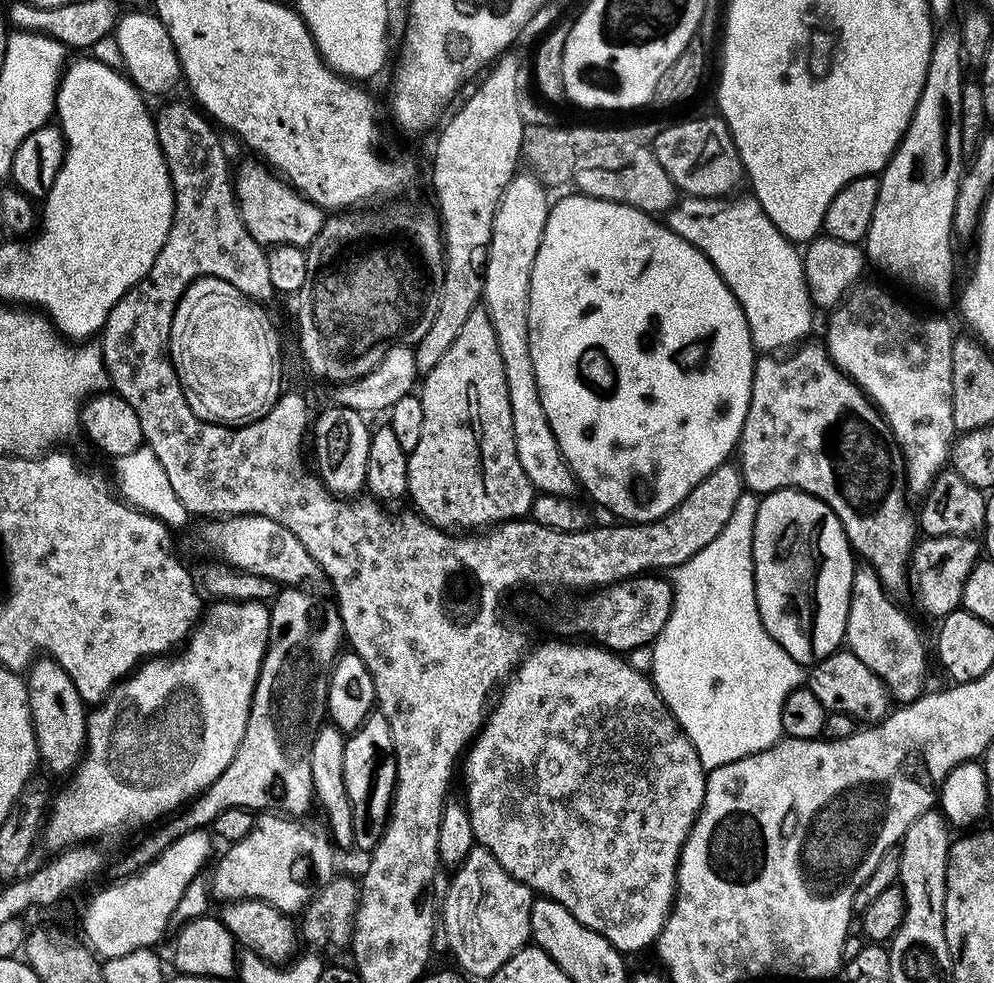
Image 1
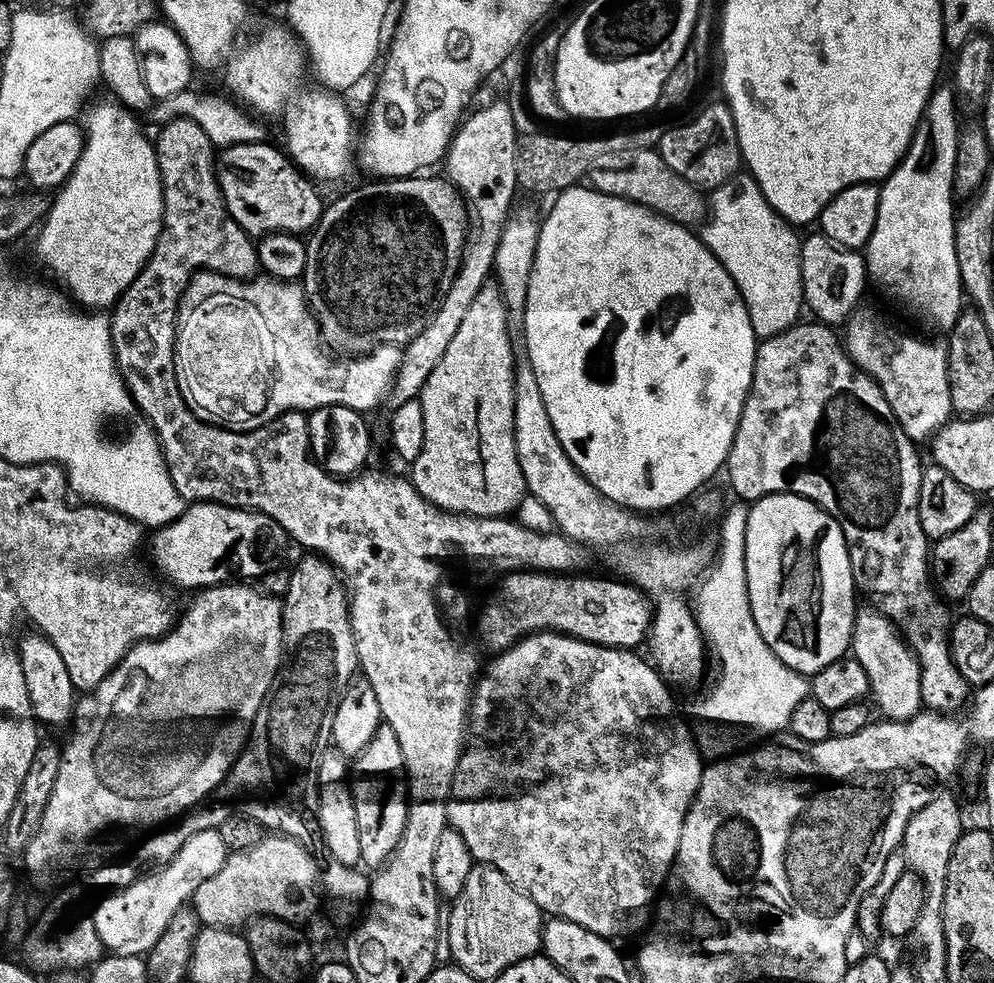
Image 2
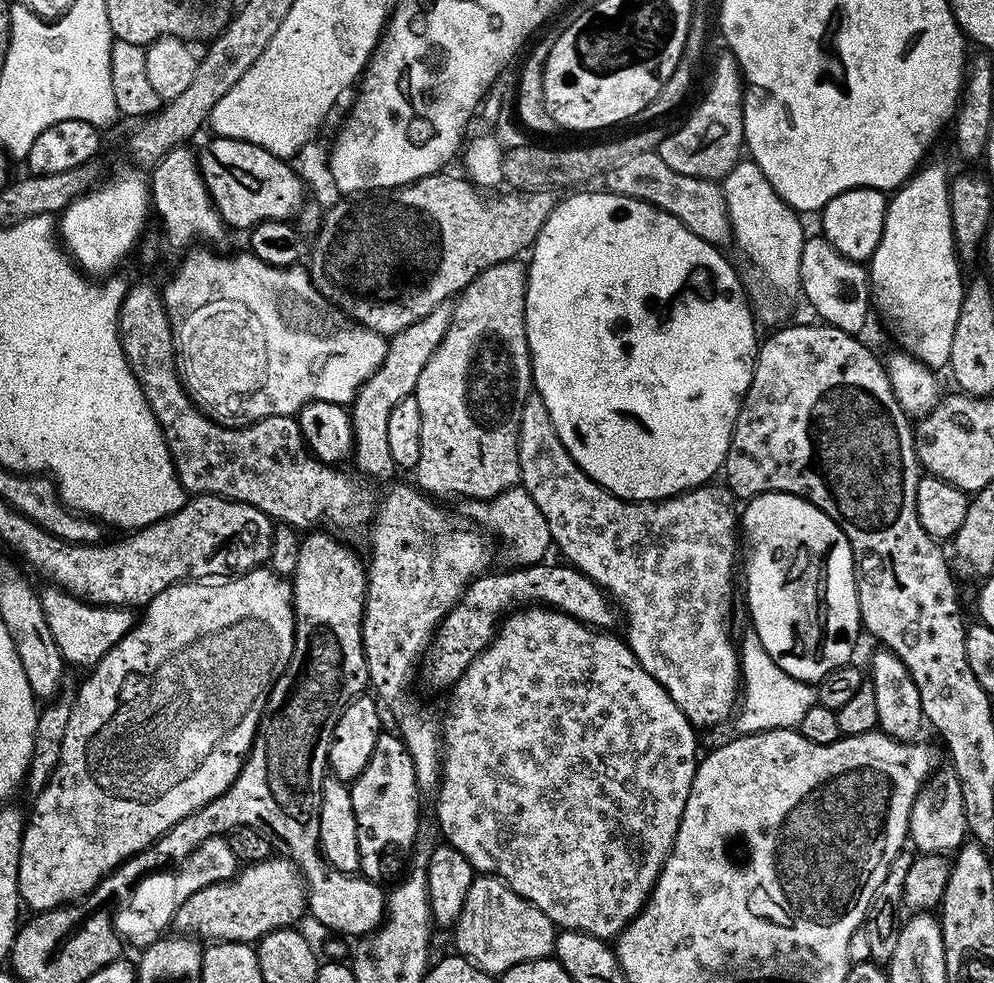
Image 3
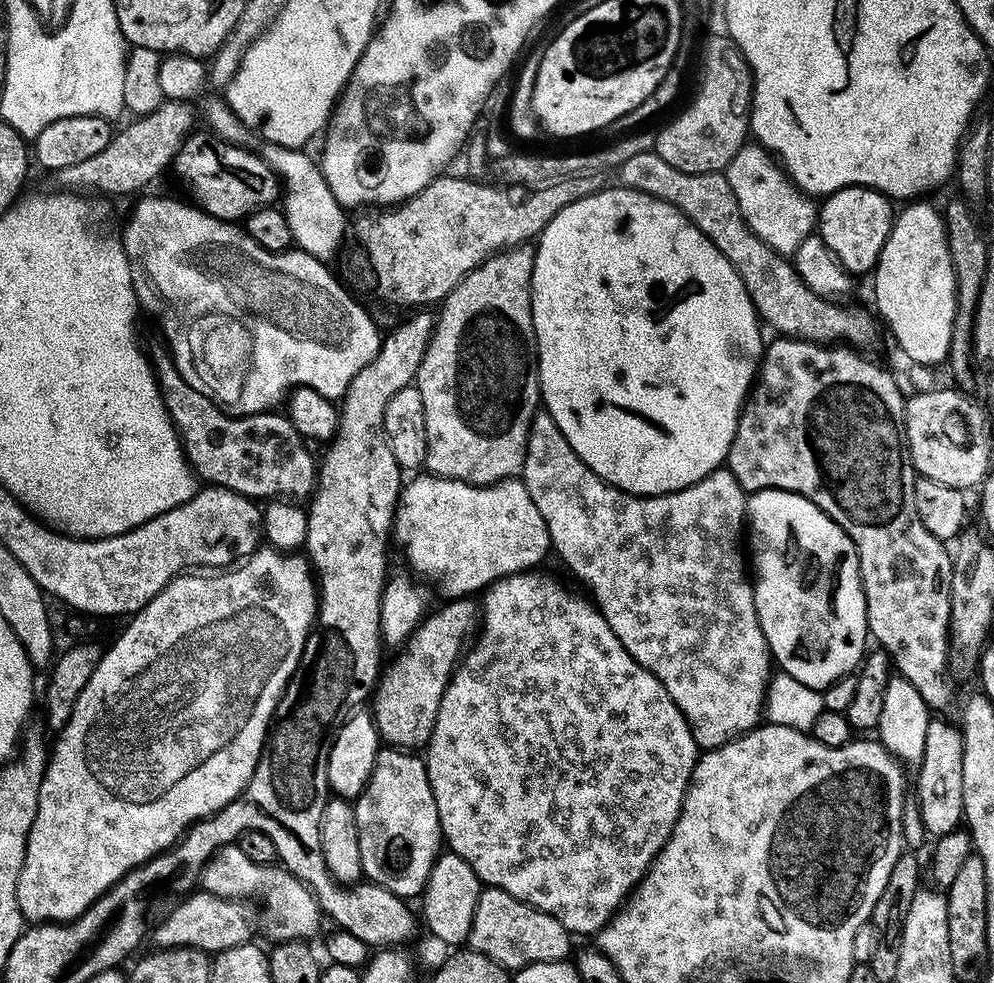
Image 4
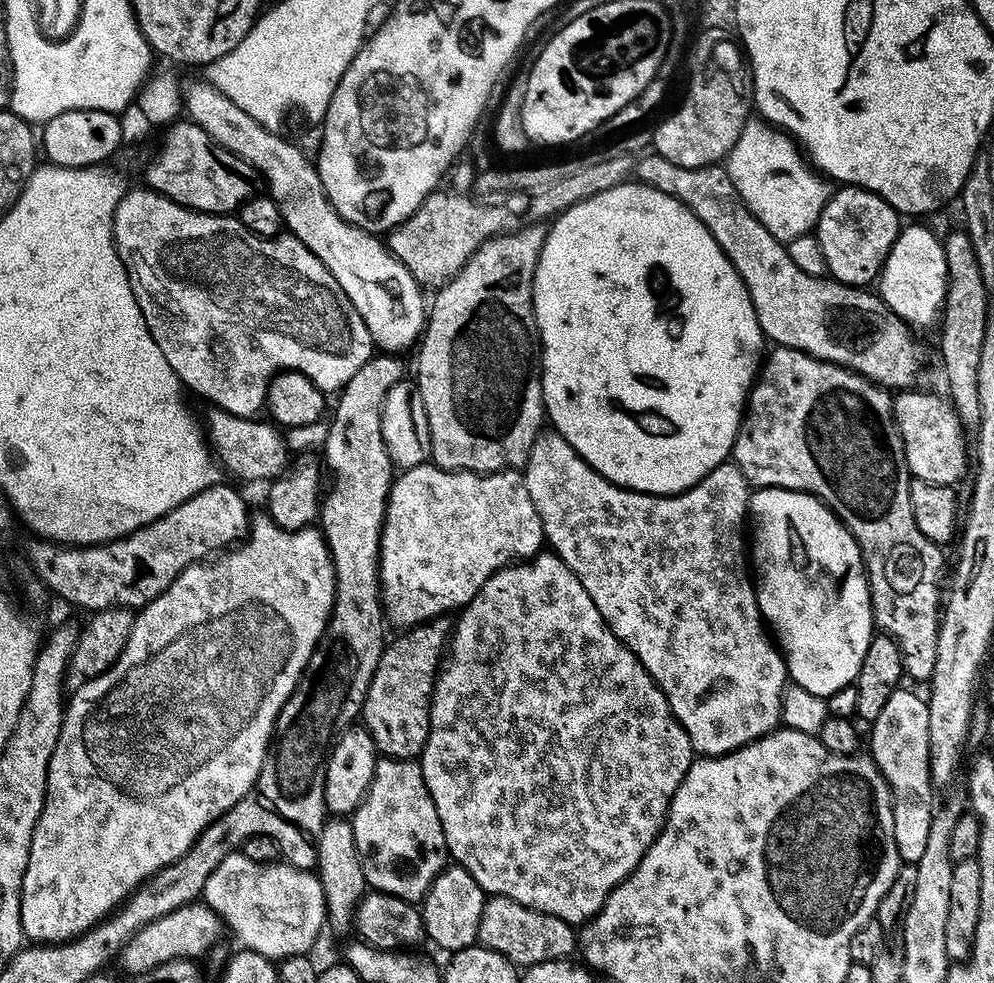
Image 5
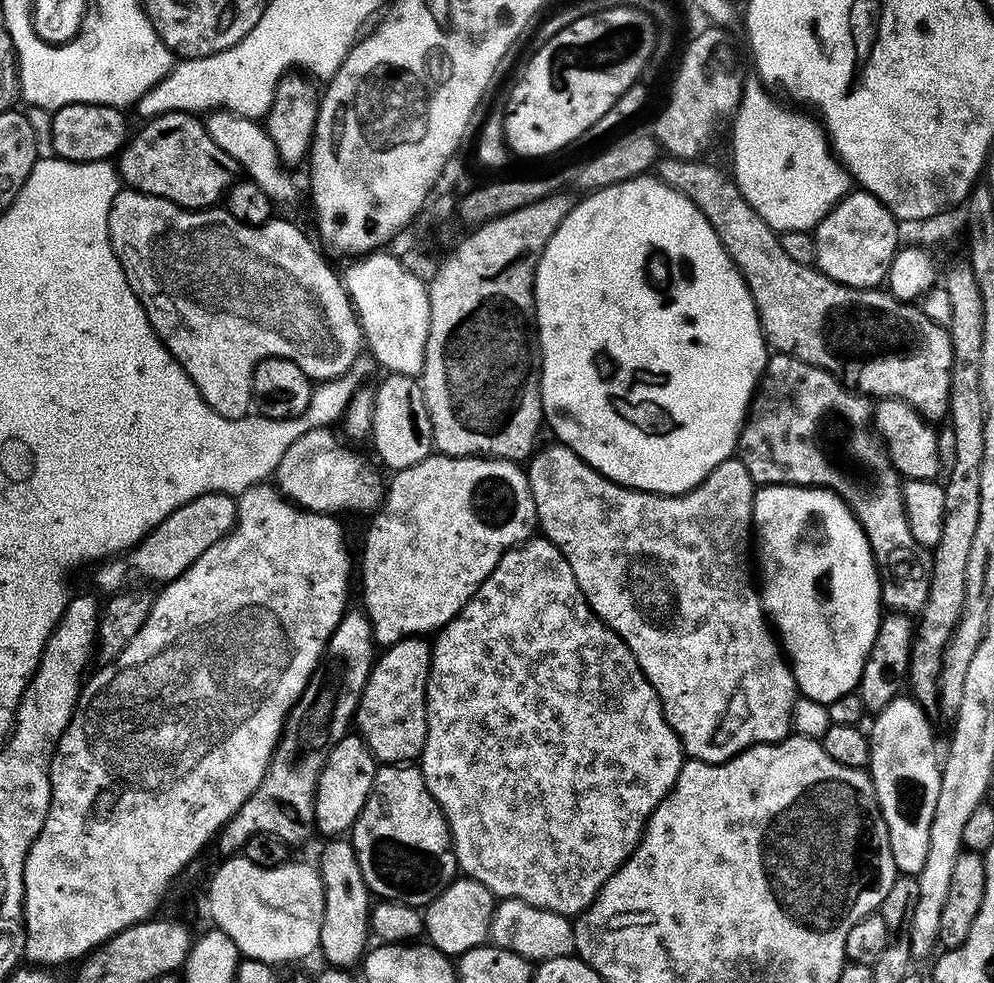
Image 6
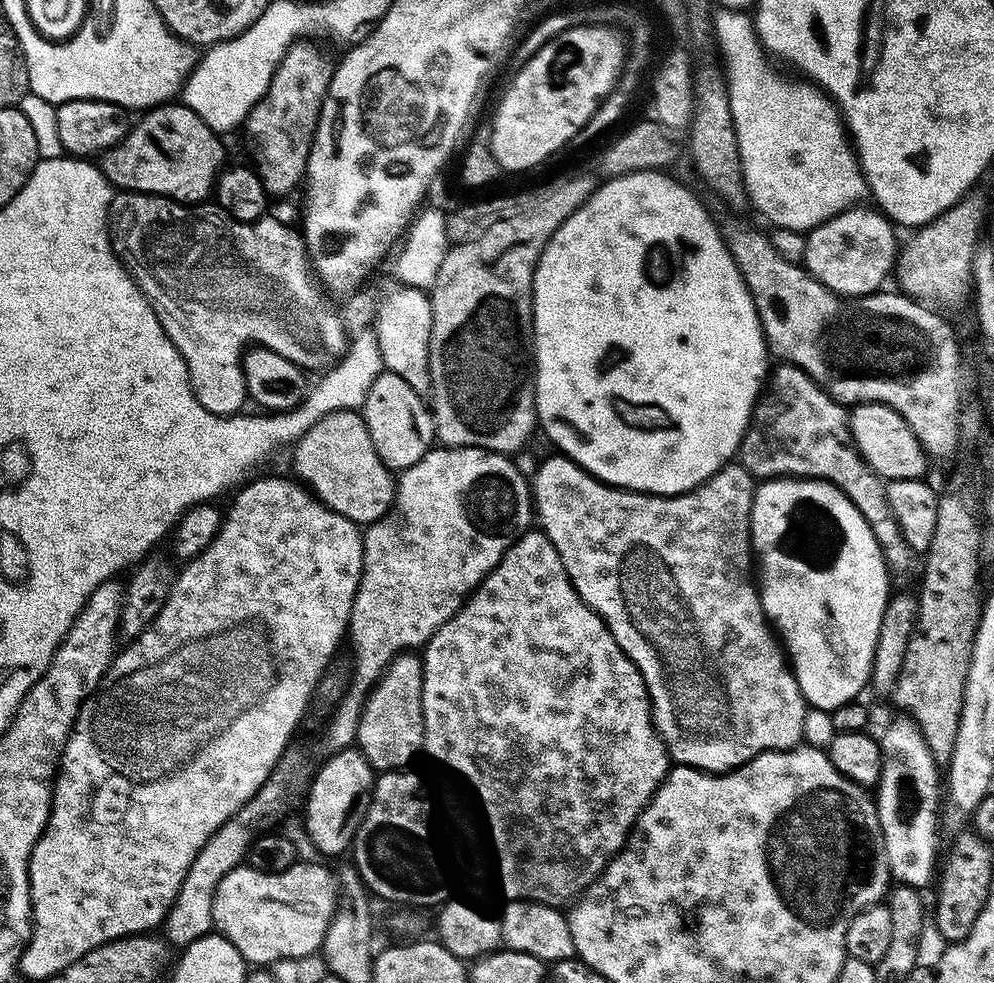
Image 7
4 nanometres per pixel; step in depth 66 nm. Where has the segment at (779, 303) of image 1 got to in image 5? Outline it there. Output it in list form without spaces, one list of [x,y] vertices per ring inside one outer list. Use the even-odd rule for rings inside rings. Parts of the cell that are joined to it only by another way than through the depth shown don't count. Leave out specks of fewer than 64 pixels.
[[[763,118],[749,119],[742,134],[738,134],[738,142],[734,142],[727,154],[726,167],[730,174],[730,182],[734,182],[742,202],[752,211],[754,218],[758,218],[758,222],[762,222],[762,226],[766,226],[766,230],[774,234],[774,238],[787,242],[799,236],[809,235],[815,229],[828,201],[830,184],[821,173],[813,169],[811,163],[802,155],[797,141],[787,132]]]

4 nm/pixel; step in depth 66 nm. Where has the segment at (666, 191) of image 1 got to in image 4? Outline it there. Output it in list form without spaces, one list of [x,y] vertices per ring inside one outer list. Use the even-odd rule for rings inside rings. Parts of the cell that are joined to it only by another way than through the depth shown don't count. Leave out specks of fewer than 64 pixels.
[[[654,150],[642,154],[630,154],[620,163],[619,183],[630,190],[650,194],[670,206],[674,206],[687,218],[738,270],[742,282],[756,308],[756,314],[765,325],[773,328],[781,337],[796,337],[800,340],[816,341],[817,344],[835,345],[843,342],[848,346],[868,344],[876,336],[876,324],[873,313],[864,308],[847,308],[847,303],[837,302],[827,296],[814,294],[806,282],[796,272],[791,259],[775,252],[762,238],[750,230],[738,210],[738,198],[730,190],[730,182],[724,172],[706,174],[686,174],[686,170],[677,170],[670,166]]]

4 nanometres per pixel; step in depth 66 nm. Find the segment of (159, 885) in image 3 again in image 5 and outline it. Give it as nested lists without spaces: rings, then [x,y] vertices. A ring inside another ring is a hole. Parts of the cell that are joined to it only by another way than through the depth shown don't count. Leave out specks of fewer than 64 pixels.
[[[243,854],[228,856],[210,874],[206,903],[227,927],[228,924],[232,927],[233,934],[247,951],[262,954],[273,962],[311,953],[312,943],[326,928],[320,877],[287,862],[259,864],[250,862]]]

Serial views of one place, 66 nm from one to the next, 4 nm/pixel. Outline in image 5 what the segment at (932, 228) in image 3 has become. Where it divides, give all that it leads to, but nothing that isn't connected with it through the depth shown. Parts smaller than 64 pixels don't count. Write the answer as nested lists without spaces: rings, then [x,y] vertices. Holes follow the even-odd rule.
[[[912,222],[909,226],[901,227],[898,238],[892,244],[890,254],[886,258],[884,268],[880,271],[878,277],[878,295],[881,300],[886,302],[886,306],[890,306],[890,310],[894,310],[894,314],[898,314],[898,318],[902,318],[913,329],[928,328],[937,323],[942,315],[944,307],[944,295],[946,294],[946,254],[941,237],[935,236],[928,228],[923,228],[923,223]]]

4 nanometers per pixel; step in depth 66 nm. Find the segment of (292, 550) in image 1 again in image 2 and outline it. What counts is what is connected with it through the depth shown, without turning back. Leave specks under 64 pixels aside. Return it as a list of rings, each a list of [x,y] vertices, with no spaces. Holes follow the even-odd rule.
[[[198,500],[189,503],[184,513],[174,522],[163,524],[151,533],[146,544],[146,552],[152,555],[152,564],[172,584],[180,588],[199,590],[210,588],[213,584],[230,582],[248,582],[256,576],[262,578],[268,572],[275,572],[284,560],[284,551],[290,545],[290,537],[274,518],[250,508],[232,508],[228,504],[215,504]]]

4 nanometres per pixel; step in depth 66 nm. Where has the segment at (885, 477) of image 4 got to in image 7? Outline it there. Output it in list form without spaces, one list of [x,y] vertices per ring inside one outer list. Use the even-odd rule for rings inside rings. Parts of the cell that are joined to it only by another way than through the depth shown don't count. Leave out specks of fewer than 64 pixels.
[[[777,363],[771,369],[766,380],[766,387],[761,391],[760,399],[752,410],[752,418],[740,443],[738,463],[754,478],[807,478],[824,480],[834,485],[866,518],[874,538],[884,549],[884,563],[888,566],[890,580],[896,586],[908,586],[915,581],[922,571],[921,557],[908,545],[898,522],[892,516],[888,505],[888,489],[880,475],[860,457],[860,451],[852,443],[850,426],[848,425],[849,409],[833,398],[827,388],[816,384],[810,374],[806,374],[793,364]]]

